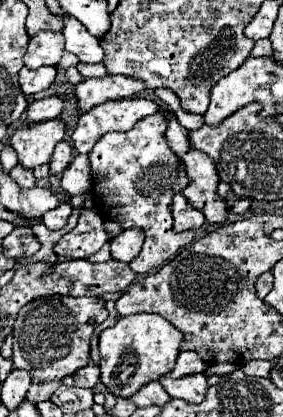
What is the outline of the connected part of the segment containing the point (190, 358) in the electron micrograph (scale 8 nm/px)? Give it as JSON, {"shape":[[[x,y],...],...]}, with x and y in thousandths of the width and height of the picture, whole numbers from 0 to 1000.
{"shape":[[[636,844],[629,868],[622,868],[615,887],[601,892],[601,902],[636,906],[636,902],[657,902],[657,897],[721,892],[721,887],[728,887],[728,868],[693,844]]]}

